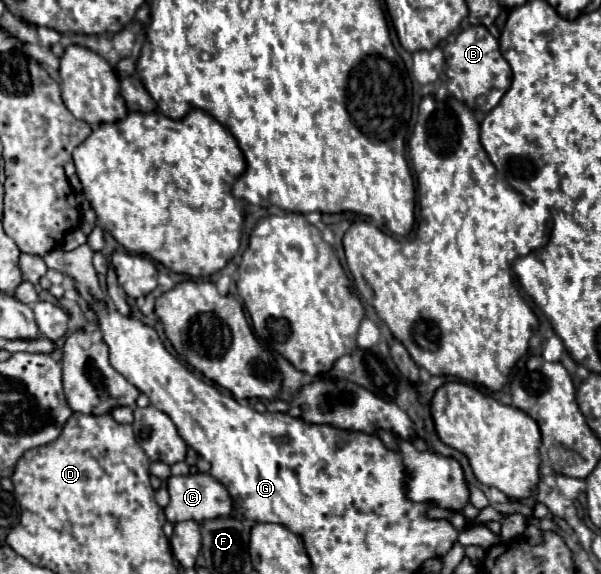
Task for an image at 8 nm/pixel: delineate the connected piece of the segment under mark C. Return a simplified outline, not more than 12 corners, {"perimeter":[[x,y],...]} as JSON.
{"perimeter":[[210,474],[168,480],[168,522],[228,516],[232,498]]}

